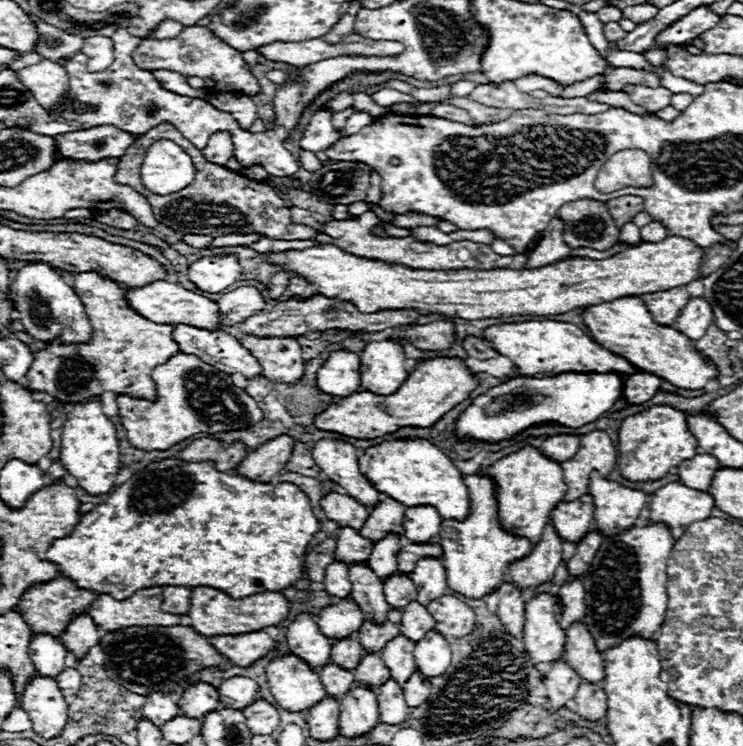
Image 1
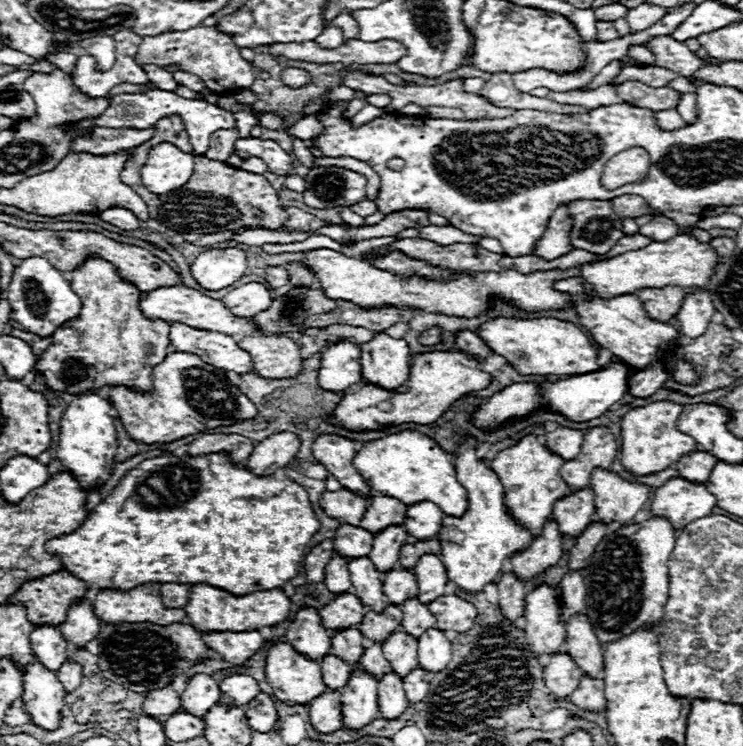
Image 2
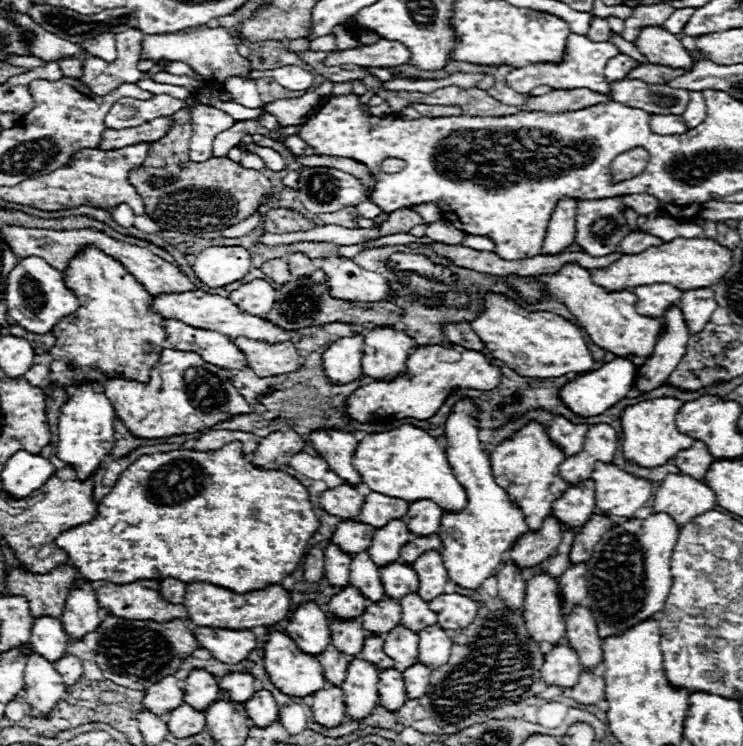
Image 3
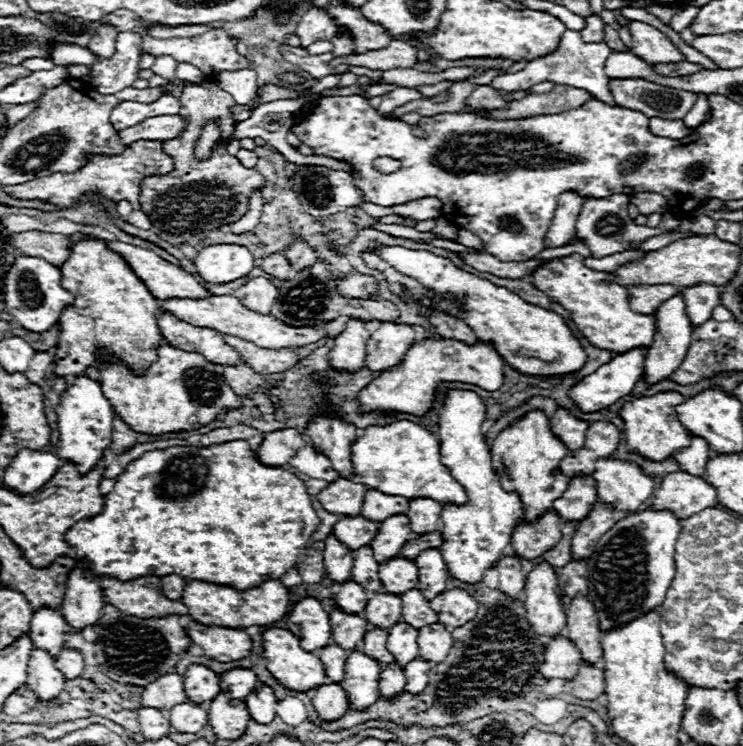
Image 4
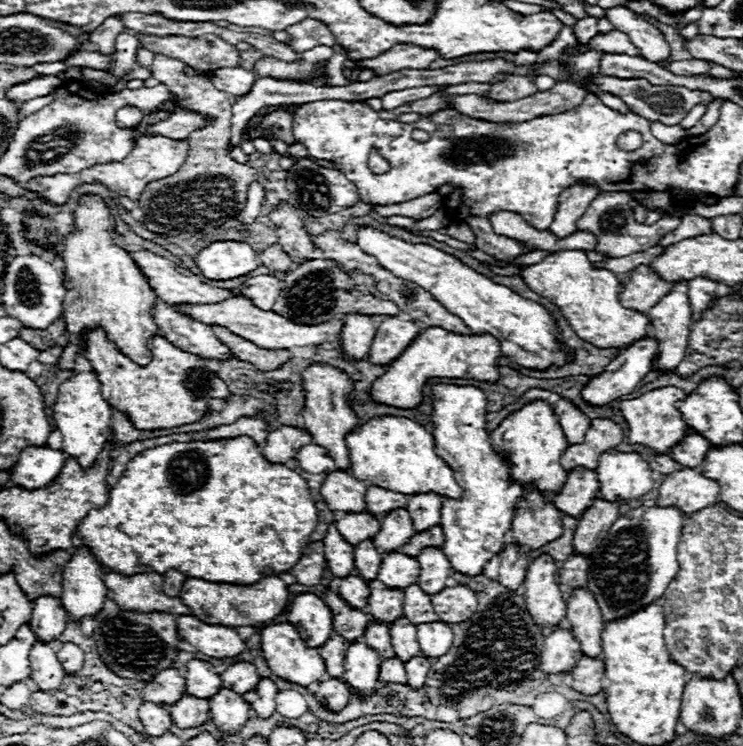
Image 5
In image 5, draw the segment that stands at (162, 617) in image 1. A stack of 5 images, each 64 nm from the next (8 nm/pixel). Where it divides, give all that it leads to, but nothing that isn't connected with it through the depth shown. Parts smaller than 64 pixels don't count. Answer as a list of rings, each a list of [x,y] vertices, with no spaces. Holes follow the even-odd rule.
[[[106,572],[102,576],[106,582],[108,598],[114,600],[126,612],[166,612],[166,614],[190,614],[180,598],[170,598],[162,592],[162,574],[138,574],[122,576],[116,572]]]

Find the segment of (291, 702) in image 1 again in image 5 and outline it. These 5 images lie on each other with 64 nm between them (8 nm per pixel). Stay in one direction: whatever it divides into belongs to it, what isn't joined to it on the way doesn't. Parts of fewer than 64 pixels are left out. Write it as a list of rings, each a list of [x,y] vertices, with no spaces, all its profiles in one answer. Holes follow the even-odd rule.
[[[288,622],[284,624],[274,624],[274,626],[268,626],[262,630],[260,634],[260,648],[262,648],[262,656],[268,664],[268,668],[282,680],[286,682],[292,682],[292,684],[298,684],[298,686],[304,686],[308,688],[312,682],[320,682],[324,680],[326,676],[326,666],[324,666],[324,660],[320,658],[320,654],[312,648],[306,648],[304,646],[304,640],[300,638],[300,634],[296,632],[296,628]]]

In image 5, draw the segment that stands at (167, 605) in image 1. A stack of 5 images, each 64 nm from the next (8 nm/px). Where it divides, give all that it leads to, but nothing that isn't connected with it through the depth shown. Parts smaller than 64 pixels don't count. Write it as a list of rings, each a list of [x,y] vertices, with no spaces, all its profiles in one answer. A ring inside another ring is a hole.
[[[170,570],[164,574],[164,584],[162,584],[162,592],[166,592],[168,596],[178,596],[180,590],[182,590],[182,584],[184,584],[186,576],[176,572],[176,570]]]

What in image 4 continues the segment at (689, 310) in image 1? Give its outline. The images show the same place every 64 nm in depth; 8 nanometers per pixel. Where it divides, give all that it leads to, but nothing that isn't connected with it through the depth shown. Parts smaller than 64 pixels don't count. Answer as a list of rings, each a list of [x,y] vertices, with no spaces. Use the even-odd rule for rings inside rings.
[[[710,284],[686,288],[686,290],[682,290],[682,298],[684,298],[684,304],[686,304],[686,316],[692,324],[692,328],[710,320],[712,310],[720,304],[718,288],[710,286]]]

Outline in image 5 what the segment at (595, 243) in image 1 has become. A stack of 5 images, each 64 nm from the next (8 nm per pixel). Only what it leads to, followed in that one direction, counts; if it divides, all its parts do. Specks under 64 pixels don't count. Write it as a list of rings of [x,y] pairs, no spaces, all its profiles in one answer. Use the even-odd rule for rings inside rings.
[[[609,192],[604,196],[598,196],[590,202],[588,210],[582,214],[582,218],[576,222],[578,230],[592,232],[596,236],[596,252],[608,254],[608,256],[626,256],[632,252],[642,252],[650,246],[654,246],[666,232],[672,232],[674,228],[648,228],[634,220],[634,212],[628,206],[632,196],[629,192]]]

